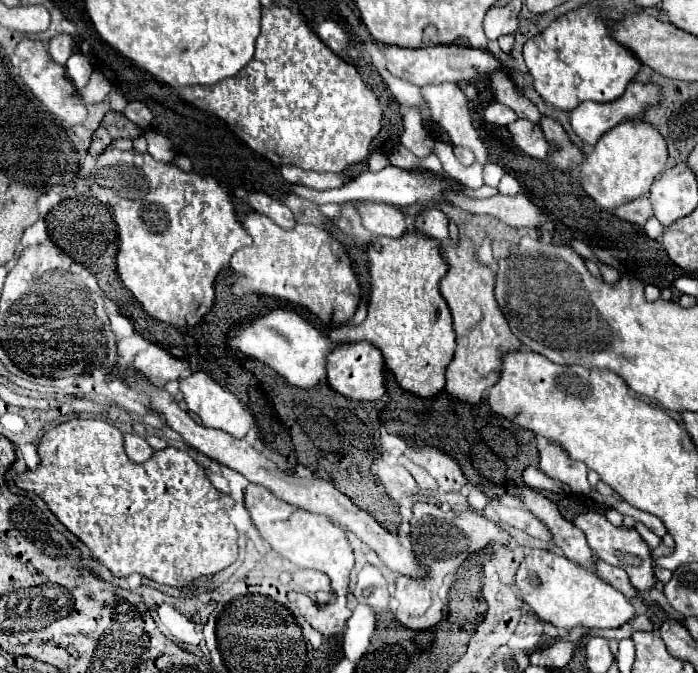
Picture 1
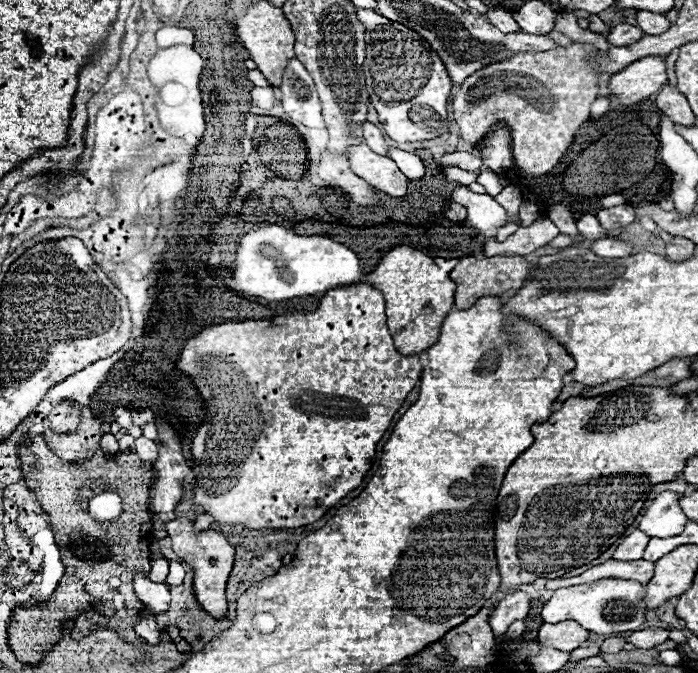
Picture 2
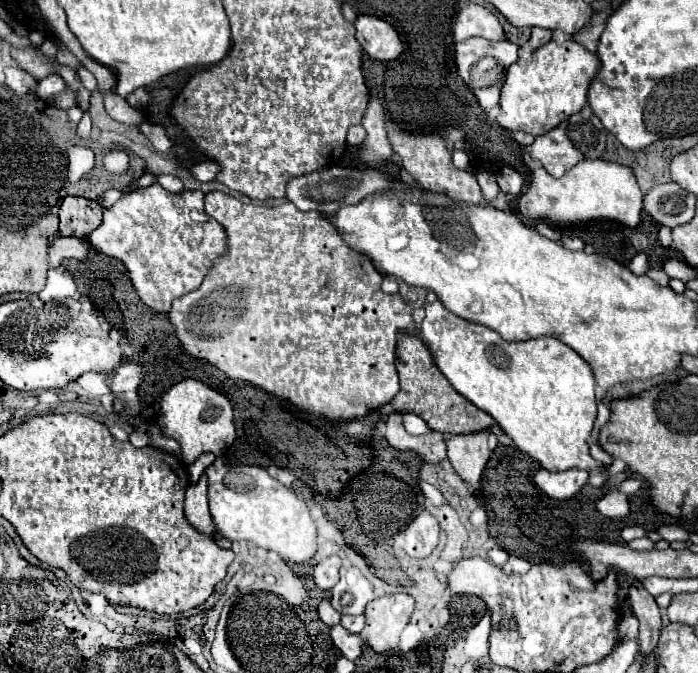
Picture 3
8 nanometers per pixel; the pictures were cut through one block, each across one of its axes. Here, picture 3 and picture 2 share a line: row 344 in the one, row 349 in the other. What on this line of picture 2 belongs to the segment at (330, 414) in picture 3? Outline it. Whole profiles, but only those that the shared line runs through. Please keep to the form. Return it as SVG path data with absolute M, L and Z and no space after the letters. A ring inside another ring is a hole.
M364 282L346 284L346 286L338 286L338 288L328 290L320 298L320 304L314 312L306 312L306 314L296 312L296 314L288 314L288 316L278 316L274 320L224 322L218 326L204 328L198 336L194 336L186 342L186 346L180 354L180 360L178 360L178 368L192 376L194 384L198 386L200 394L206 400L206 420L198 428L198 432L194 436L194 444L192 444L192 456L194 456L192 458L194 460L192 472L194 472L194 476L198 476L194 480L194 488L198 488L194 494L194 504L202 506L204 512L208 508L208 514L212 514L216 518L216 524L220 524L220 526L246 524L248 528L298 528L298 526L312 524L312 522L320 520L328 512L328 508L332 508L340 498L344 498L348 492L358 488L362 478L372 468L372 462L376 456L376 444L380 442L380 438L390 428L394 414L400 410L408 392L418 384L420 374L422 374L422 366L420 366L418 356L402 356L394 348L392 335L386 326L382 292L370 284L364 284ZM234 452L238 456L242 456L242 460L238 460L240 462L238 468L234 468L234 458L236 458Z

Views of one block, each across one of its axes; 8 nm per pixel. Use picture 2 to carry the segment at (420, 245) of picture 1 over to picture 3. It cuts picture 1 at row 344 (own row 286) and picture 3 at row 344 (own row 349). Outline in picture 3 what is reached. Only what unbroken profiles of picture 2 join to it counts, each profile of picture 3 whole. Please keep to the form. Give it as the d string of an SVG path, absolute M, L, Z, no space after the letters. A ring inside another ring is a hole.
M398 332L398 346L396 346L396 368L400 376L400 392L392 398L392 402L378 408L378 414L392 414L392 412L410 412L426 420L426 424L442 434L466 434L478 432L482 428L490 428L494 424L492 416L484 410L476 408L464 396L460 396L446 376L434 364L434 356L430 348L414 334Z

